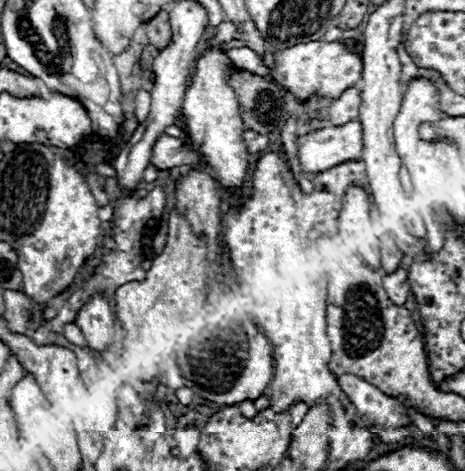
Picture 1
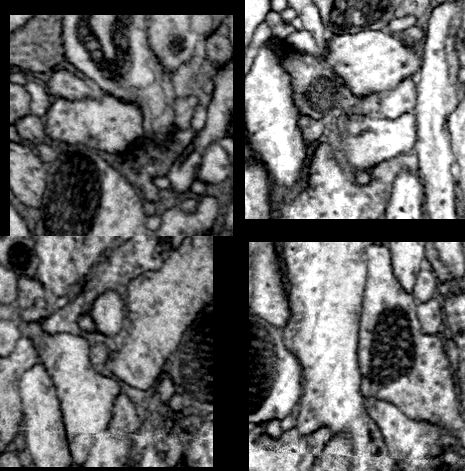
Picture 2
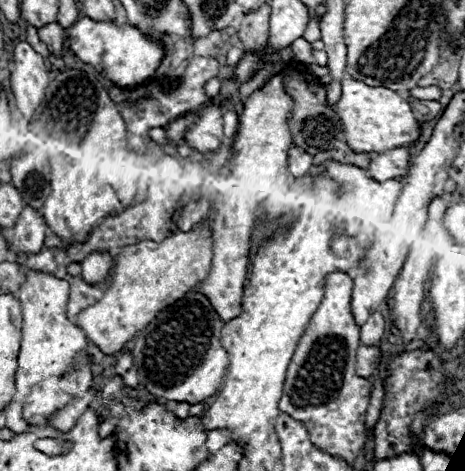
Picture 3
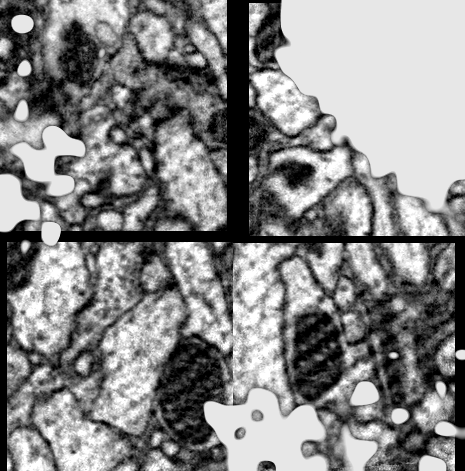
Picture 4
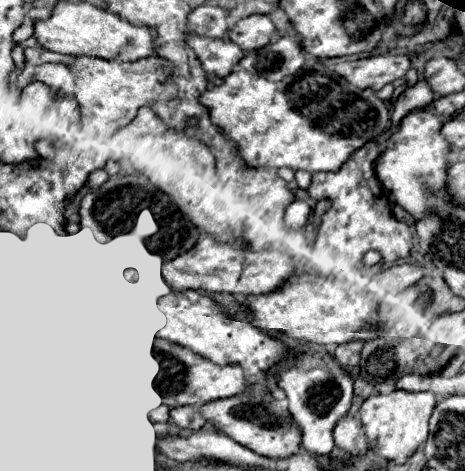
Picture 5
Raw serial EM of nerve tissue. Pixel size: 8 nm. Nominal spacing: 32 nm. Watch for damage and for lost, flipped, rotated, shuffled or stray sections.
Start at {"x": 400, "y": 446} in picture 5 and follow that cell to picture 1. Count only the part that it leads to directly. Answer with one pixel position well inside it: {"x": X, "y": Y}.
{"x": 328, "y": 68}

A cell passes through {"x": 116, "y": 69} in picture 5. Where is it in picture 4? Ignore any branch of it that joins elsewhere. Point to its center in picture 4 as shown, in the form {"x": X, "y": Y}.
{"x": 85, "y": 452}

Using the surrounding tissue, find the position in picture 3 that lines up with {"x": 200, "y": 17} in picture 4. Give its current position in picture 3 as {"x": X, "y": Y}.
{"x": 342, "y": 21}

